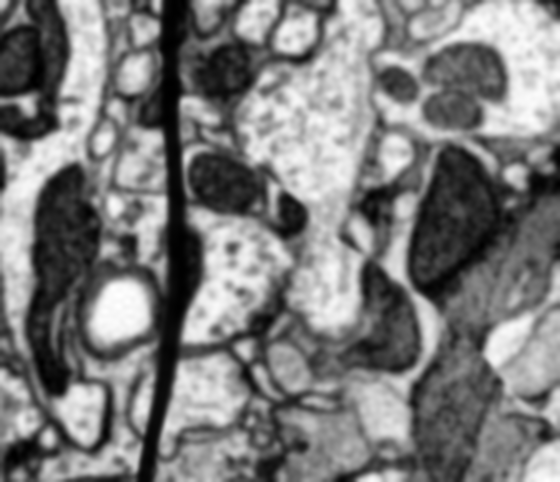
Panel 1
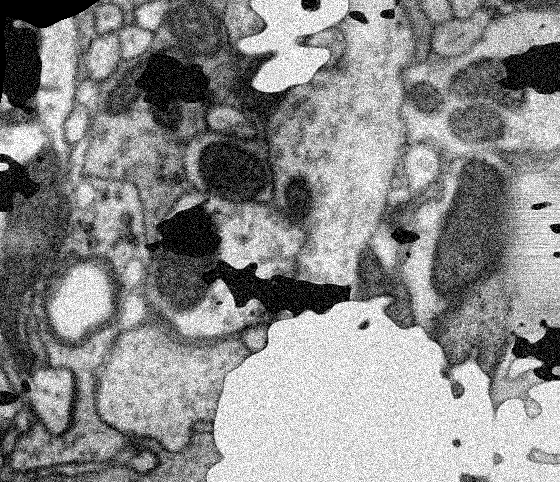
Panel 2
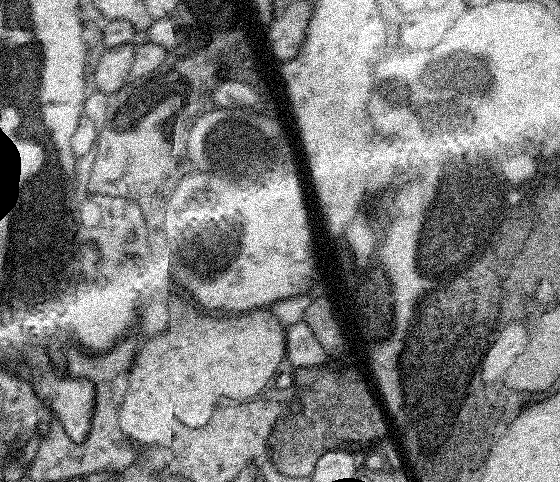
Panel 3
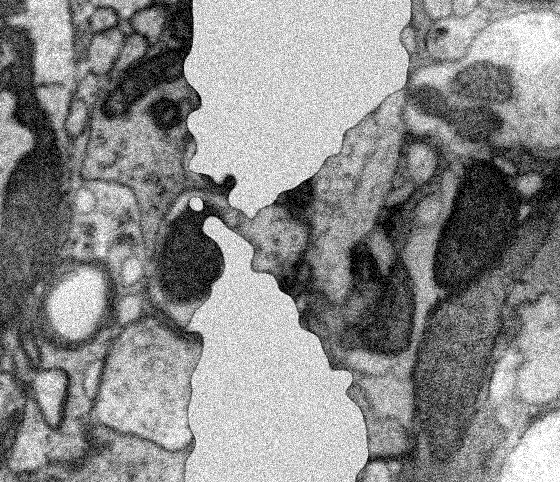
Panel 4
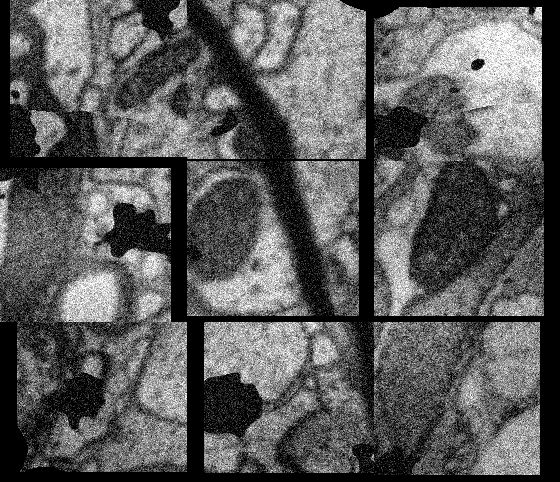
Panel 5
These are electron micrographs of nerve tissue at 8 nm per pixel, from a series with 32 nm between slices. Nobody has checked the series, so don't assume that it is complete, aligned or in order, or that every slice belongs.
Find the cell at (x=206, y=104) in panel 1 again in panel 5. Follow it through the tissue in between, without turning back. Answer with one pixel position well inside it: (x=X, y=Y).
(x=220, y=97)

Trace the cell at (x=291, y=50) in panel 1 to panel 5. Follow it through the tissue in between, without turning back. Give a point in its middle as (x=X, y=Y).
(x=284, y=17)

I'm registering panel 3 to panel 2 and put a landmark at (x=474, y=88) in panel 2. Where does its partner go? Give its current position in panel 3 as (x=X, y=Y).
(x=445, y=80)

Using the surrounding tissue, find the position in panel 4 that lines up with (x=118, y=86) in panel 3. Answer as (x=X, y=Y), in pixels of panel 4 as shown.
(x=108, y=71)

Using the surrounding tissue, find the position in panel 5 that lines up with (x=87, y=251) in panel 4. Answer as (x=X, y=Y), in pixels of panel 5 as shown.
(x=102, y=250)

